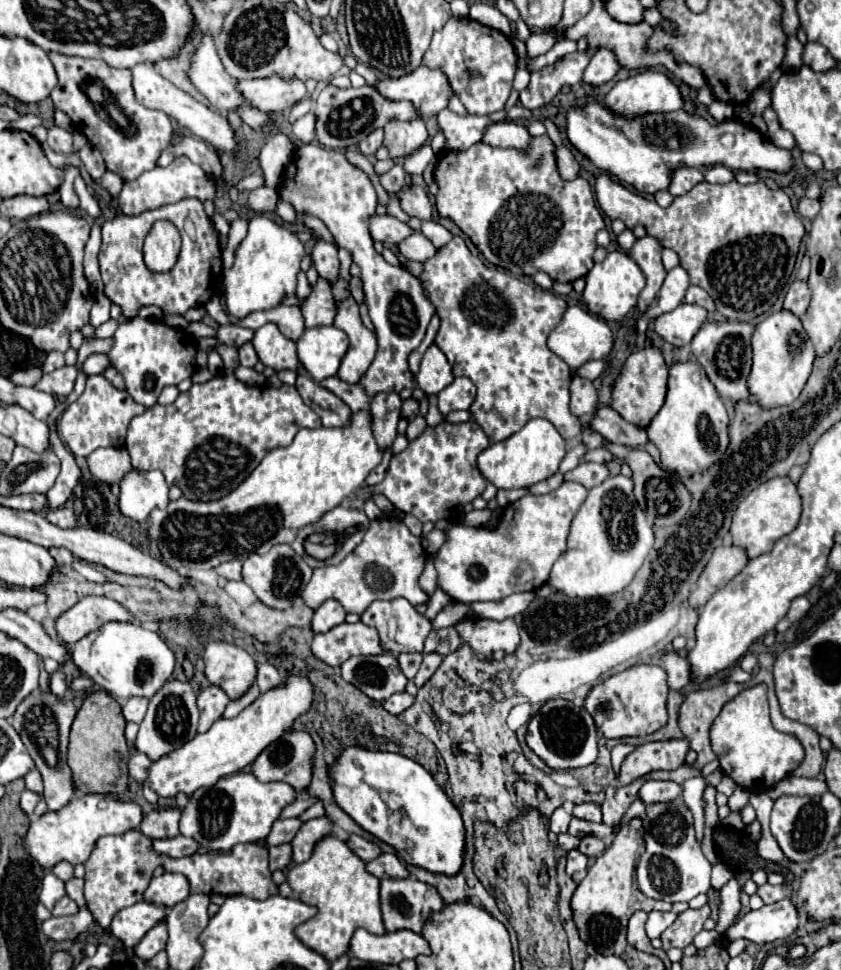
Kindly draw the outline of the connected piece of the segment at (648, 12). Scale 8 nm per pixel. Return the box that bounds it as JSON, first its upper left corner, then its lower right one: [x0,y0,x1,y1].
[644,9,670,29]

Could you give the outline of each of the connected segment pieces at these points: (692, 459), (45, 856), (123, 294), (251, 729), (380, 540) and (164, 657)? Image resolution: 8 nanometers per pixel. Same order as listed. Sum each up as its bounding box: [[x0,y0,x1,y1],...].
[[646,361,730,477],[24,795,142,869],[98,199,222,319],[144,677,312,797],[302,517,430,615],[72,621,176,699]]

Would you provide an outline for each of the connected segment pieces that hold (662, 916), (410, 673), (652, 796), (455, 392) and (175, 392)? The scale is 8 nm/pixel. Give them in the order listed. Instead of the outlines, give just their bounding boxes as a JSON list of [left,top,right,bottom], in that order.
[[648,911,674,937],[398,653,422,679],[640,781,682,805],[438,377,476,415],[158,386,179,405]]

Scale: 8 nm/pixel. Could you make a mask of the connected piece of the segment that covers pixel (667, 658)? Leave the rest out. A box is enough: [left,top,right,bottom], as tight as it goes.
[662,651,692,689]

